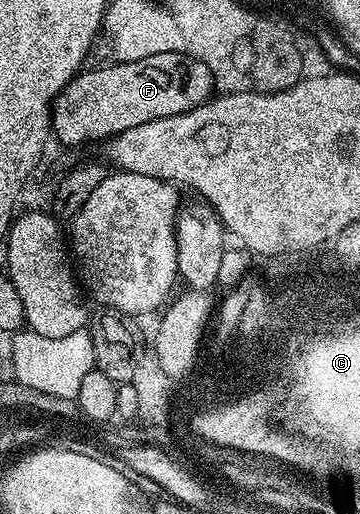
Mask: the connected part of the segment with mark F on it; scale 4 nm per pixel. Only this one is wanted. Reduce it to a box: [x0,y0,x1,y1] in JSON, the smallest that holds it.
[51,51,215,145]

